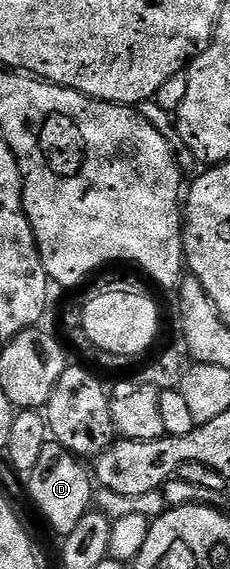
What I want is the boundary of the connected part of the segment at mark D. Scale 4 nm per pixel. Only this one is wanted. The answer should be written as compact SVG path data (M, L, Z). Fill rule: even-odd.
M48 440L42 448L38 464L27 475L28 490L32 493L32 502L40 509L40 514L60 533L67 536L78 528L78 520L86 516L94 502L94 478L83 461L61 446L55 440Z

